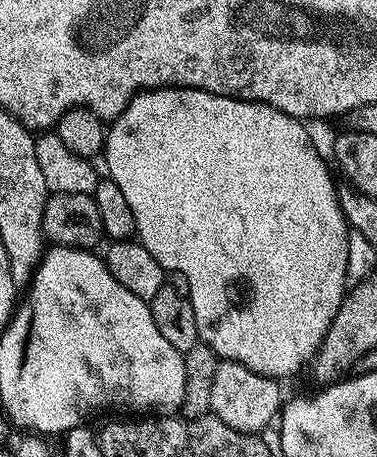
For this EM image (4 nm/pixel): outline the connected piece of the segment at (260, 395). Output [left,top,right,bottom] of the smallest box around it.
[210,360,282,434]

